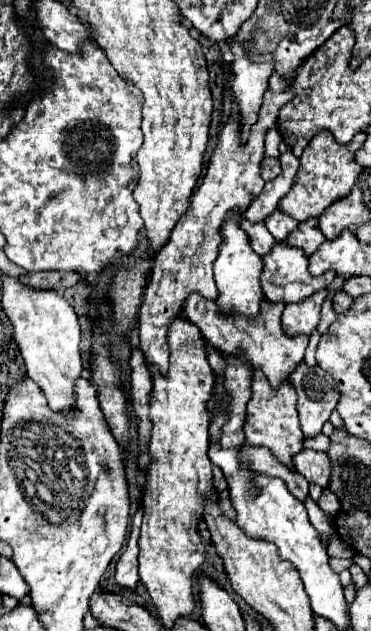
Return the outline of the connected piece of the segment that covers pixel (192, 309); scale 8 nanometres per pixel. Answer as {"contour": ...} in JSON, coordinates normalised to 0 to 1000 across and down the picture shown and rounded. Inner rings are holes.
{"contour":[[[528,463],[496,475],[496,501],[544,523],[550,536],[577,552],[609,561],[647,564],[652,571],[674,574],[679,583],[706,580],[706,590],[717,593],[717,599],[728,602],[739,615],[749,615],[755,605],[792,590],[792,583],[814,574],[819,555],[830,548],[830,532],[782,536],[760,526],[755,520],[760,491],[765,491],[765,482],[728,482],[712,472],[706,494],[695,494],[695,507],[652,507],[652,501],[642,501],[642,507],[620,507],[620,501],[598,501],[598,494],[588,494],[588,482],[577,475],[555,475],[550,469],[534,469]]]}

